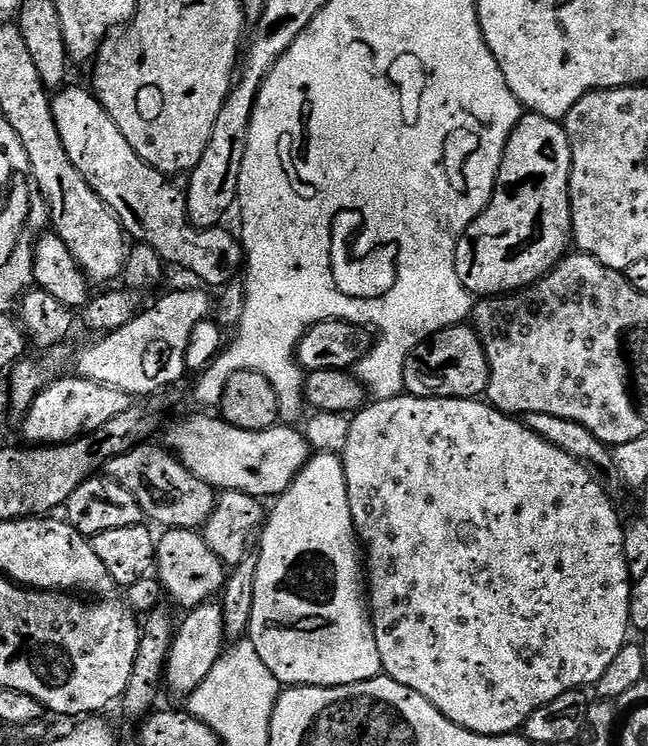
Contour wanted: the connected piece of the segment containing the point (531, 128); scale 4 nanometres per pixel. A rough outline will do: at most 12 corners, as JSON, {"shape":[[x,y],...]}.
{"shape":[[521,115],[456,247],[473,297],[531,288],[573,243],[563,123]]}

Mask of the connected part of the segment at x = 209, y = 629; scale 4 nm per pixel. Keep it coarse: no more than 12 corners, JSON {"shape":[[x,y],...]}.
{"shape":[[199,604],[175,629],[163,681],[191,696],[226,652],[224,610]]}

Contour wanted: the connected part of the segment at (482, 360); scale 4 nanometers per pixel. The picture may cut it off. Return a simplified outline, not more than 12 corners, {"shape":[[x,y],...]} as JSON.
{"shape":[[467,323],[404,363],[409,396],[487,393],[486,350]]}

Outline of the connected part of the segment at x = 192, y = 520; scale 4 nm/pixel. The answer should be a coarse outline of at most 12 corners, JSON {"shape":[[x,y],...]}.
{"shape":[[142,444],[106,465],[161,529],[207,524],[217,493],[171,451]]}

